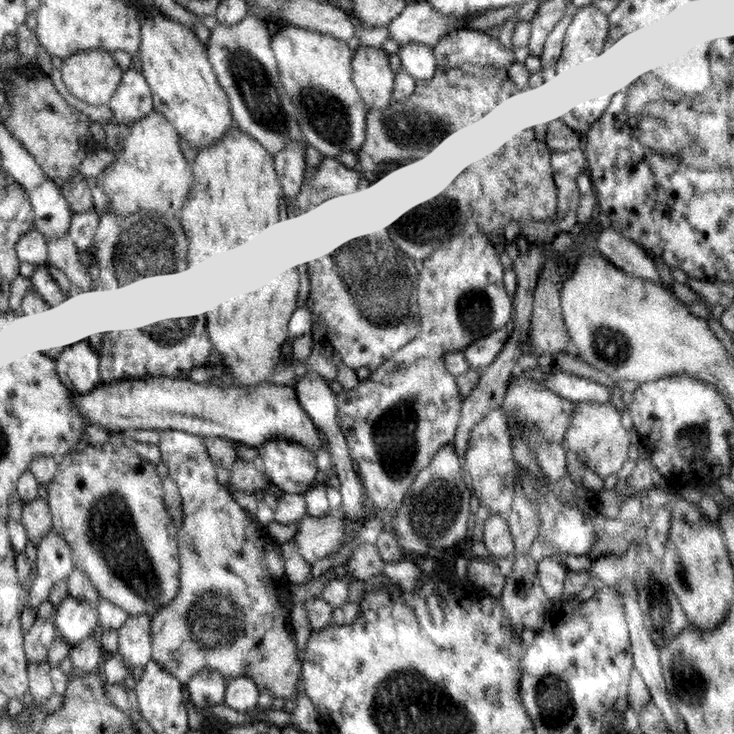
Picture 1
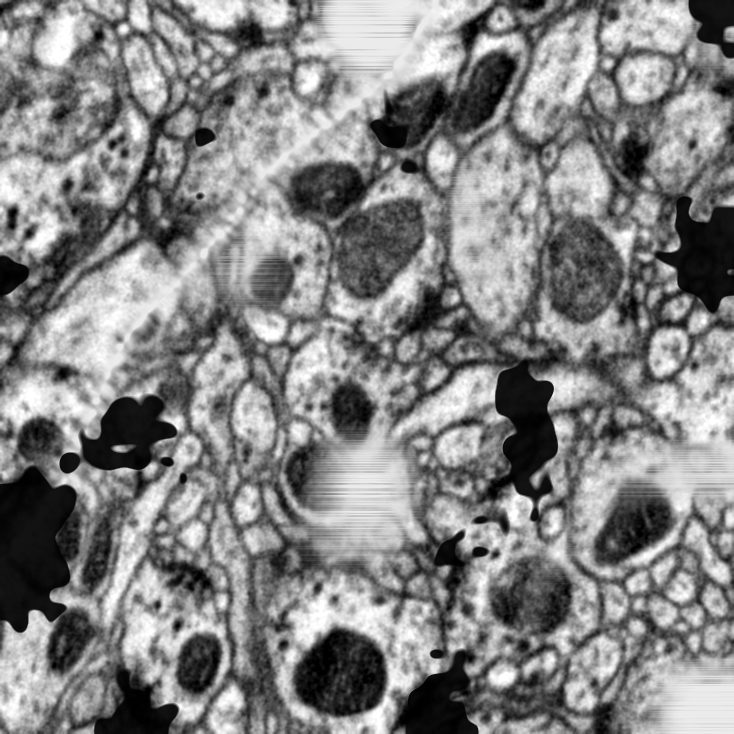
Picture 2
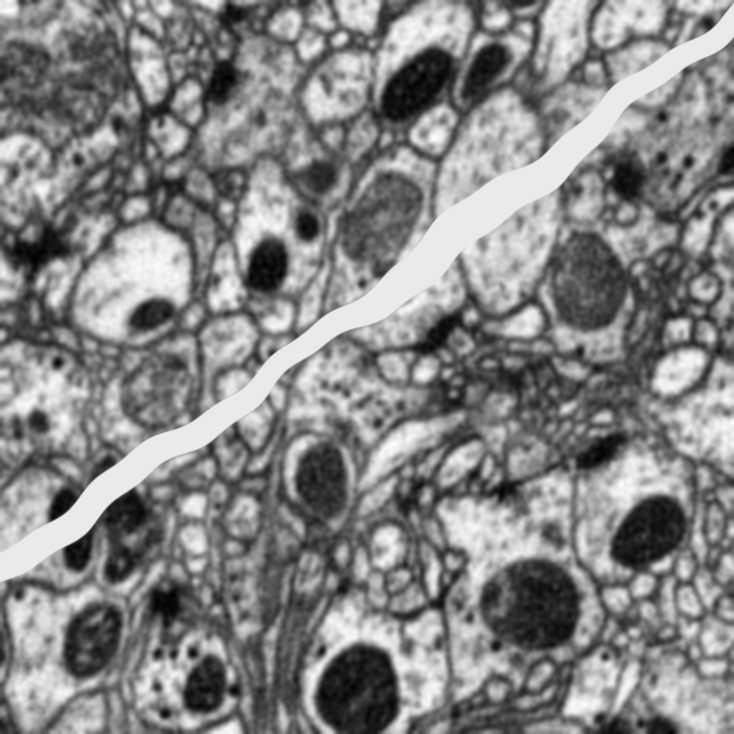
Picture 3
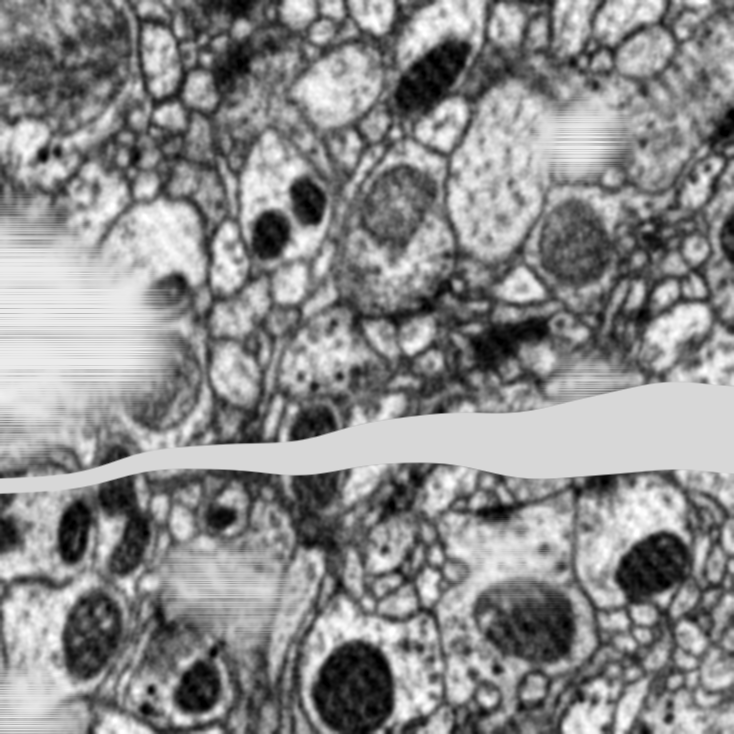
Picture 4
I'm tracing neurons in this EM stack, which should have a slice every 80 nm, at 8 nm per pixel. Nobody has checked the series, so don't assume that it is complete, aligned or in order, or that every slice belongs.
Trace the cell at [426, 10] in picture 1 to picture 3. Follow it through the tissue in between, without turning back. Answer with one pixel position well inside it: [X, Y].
[319, 13]

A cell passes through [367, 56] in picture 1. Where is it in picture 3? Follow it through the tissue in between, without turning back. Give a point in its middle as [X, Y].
[336, 89]

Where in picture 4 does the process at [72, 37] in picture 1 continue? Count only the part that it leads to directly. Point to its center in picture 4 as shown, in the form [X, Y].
[639, 2]

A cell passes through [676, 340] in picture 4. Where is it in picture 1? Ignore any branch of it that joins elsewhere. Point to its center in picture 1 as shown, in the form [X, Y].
[77, 365]

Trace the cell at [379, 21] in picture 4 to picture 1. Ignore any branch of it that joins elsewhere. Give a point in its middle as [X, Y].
[377, 0]

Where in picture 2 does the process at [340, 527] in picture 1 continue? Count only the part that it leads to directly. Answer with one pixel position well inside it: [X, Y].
[513, 593]

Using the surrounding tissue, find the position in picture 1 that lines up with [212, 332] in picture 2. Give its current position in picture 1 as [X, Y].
[532, 352]

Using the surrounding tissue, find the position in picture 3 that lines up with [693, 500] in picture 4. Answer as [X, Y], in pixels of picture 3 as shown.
[694, 461]

